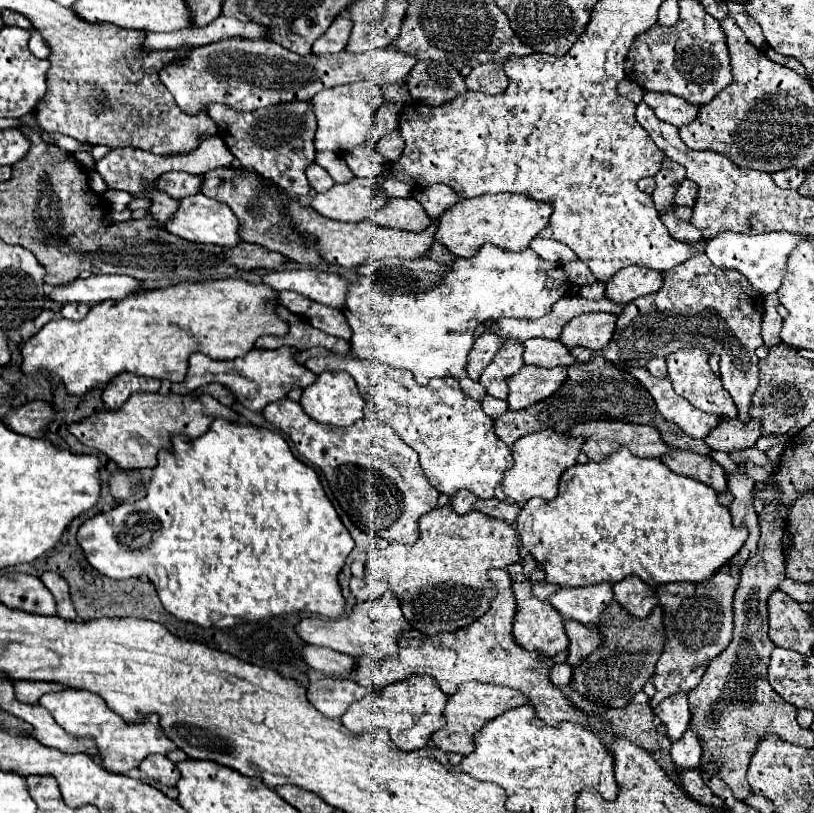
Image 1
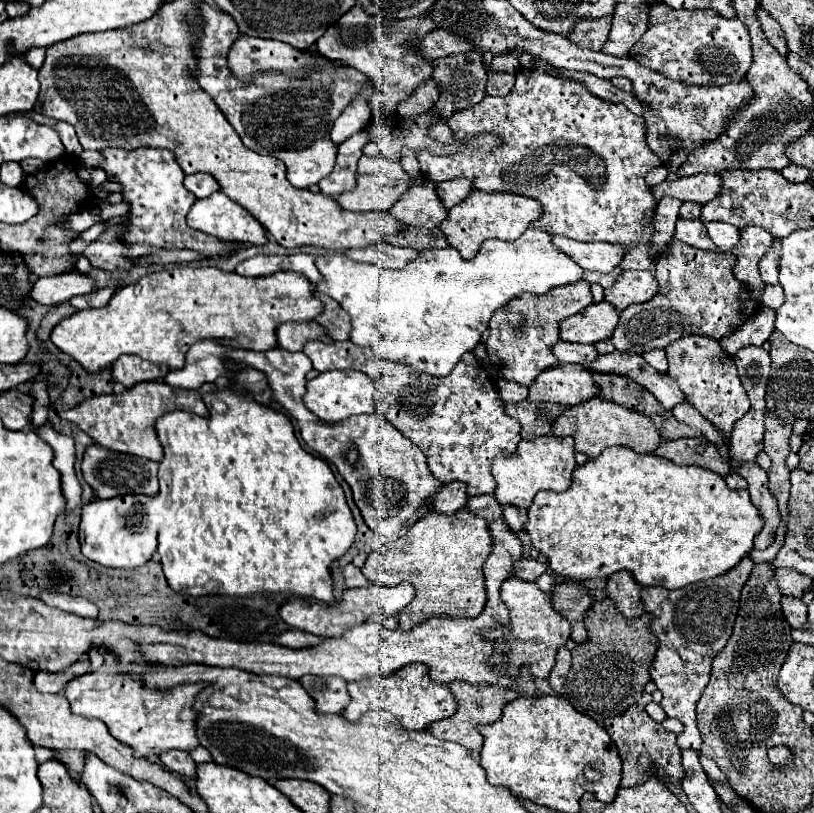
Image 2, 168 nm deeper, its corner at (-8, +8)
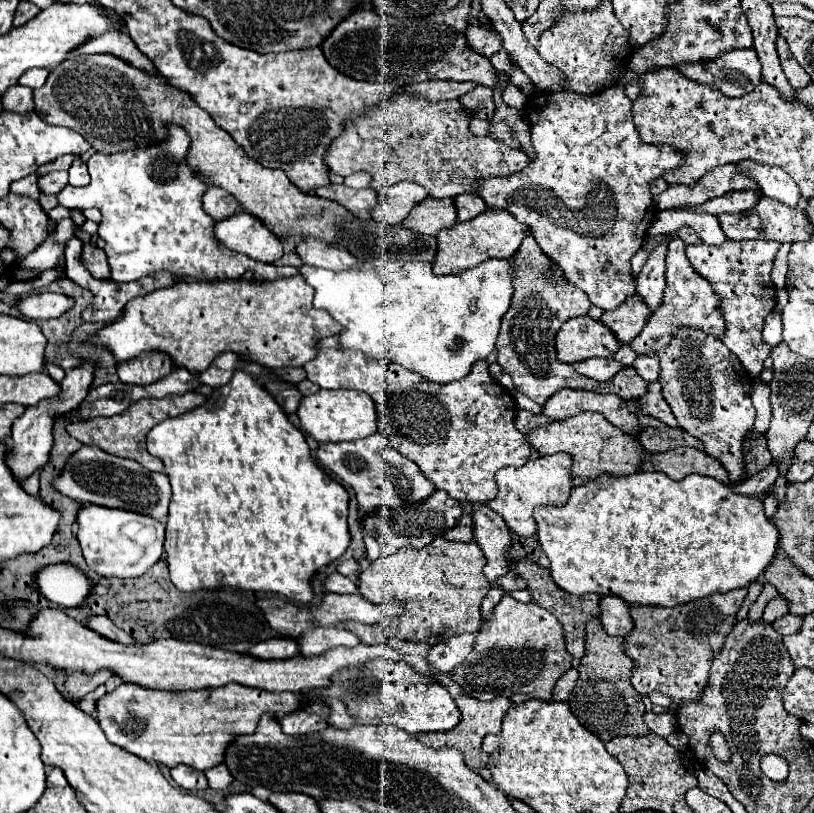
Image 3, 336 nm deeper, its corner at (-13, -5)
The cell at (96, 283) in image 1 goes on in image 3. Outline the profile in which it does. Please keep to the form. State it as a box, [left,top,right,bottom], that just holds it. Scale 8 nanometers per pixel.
[15,292,73,320]

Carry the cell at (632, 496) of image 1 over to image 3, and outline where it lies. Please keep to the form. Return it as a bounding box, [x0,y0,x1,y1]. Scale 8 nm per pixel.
[535,472,779,606]

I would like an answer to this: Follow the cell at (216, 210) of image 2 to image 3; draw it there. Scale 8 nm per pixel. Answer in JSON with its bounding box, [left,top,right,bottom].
[215,212,283,264]

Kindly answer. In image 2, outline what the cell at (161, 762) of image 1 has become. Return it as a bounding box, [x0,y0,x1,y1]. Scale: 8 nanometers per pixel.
[160,751,196,777]

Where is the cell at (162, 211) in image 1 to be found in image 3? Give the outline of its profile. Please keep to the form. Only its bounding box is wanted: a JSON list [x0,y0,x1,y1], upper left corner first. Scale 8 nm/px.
[57,124,257,282]

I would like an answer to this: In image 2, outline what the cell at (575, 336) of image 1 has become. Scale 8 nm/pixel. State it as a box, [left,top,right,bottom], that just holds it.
[560,303,618,343]

